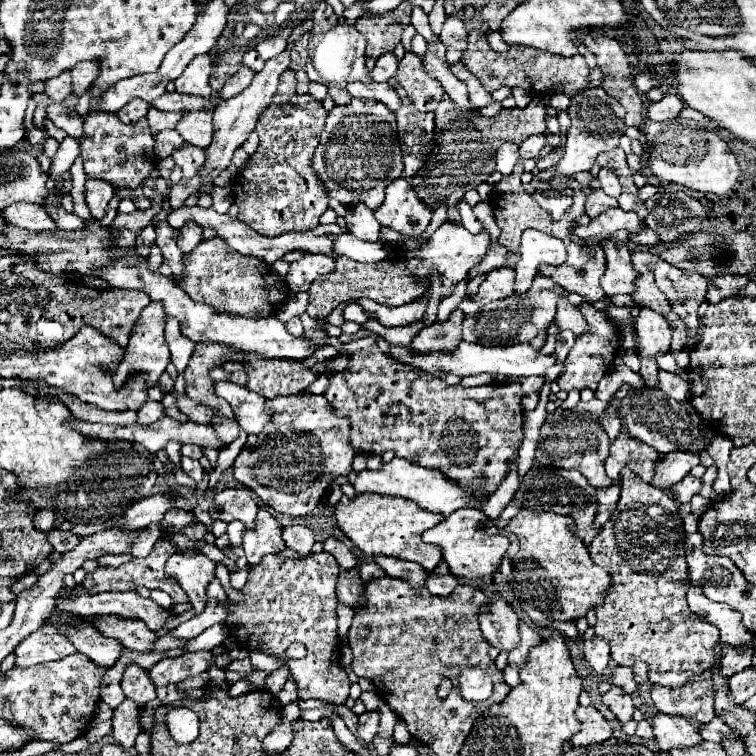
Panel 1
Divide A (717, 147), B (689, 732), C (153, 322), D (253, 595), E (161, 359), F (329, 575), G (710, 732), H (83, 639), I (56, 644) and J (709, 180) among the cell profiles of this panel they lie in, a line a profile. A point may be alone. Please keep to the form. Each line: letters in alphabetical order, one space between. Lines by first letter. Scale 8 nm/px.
A J
B
C E
D F
G
H
I

